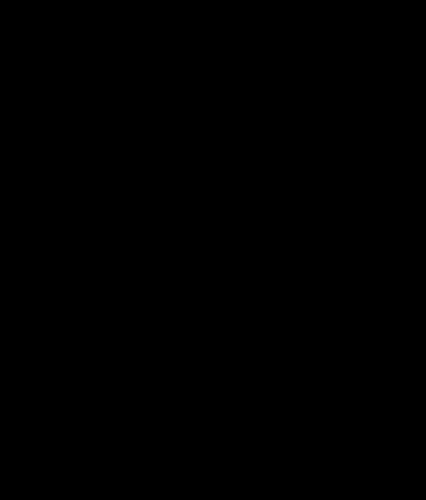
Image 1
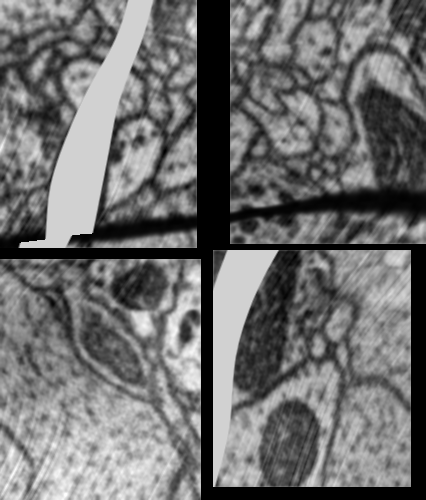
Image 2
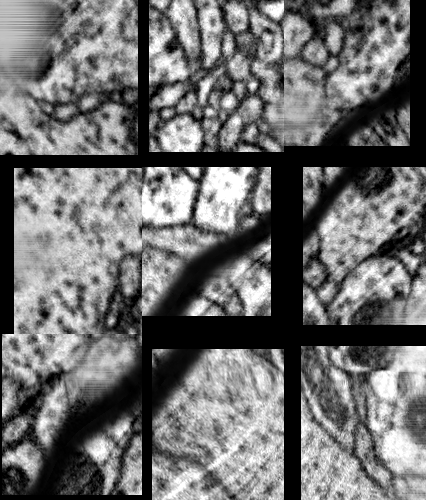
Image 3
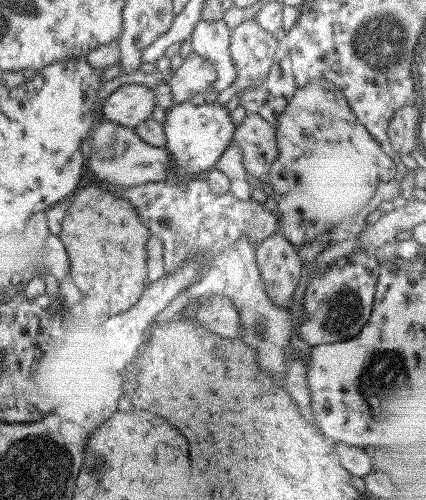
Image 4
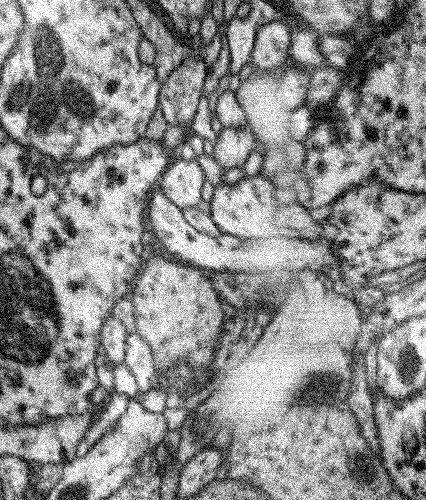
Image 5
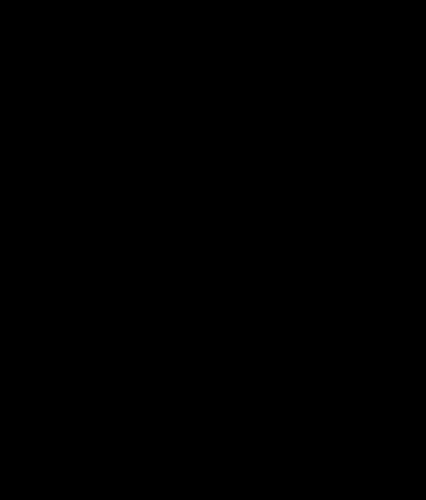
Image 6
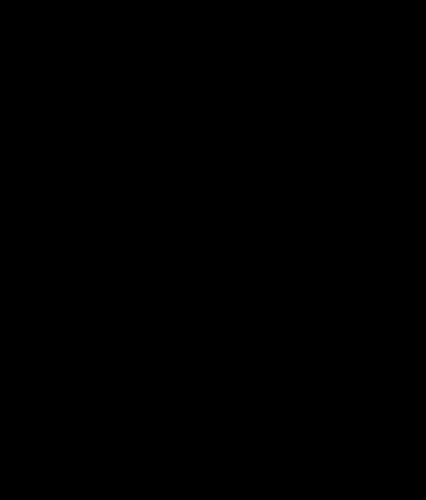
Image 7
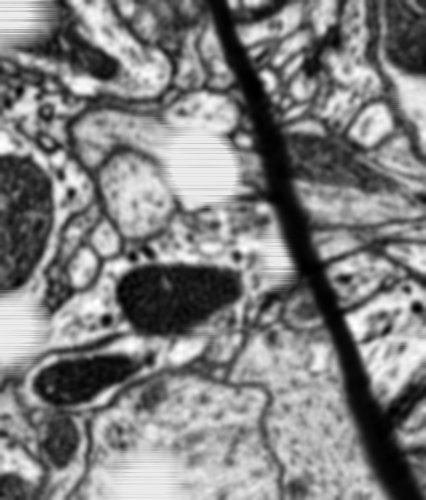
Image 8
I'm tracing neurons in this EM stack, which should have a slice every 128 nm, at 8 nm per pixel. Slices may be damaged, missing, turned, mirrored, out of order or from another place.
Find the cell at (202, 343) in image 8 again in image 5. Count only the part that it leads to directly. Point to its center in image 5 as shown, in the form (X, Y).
(83, 482)

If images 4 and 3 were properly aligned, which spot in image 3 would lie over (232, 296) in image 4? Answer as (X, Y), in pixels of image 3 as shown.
(239, 281)

